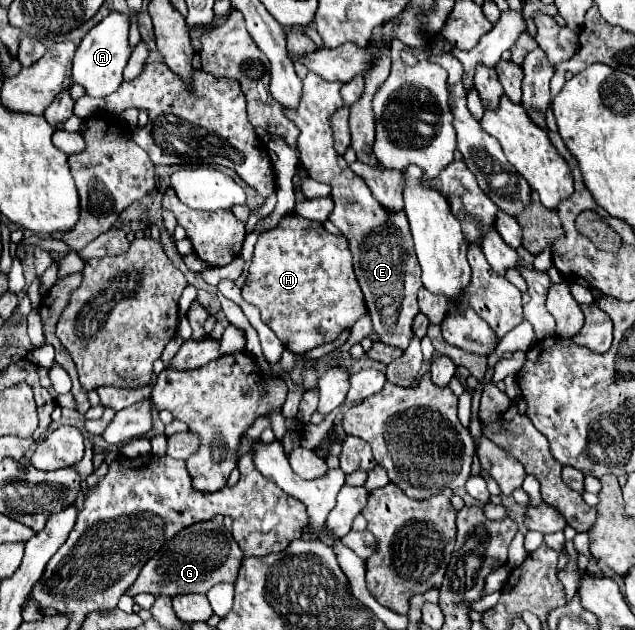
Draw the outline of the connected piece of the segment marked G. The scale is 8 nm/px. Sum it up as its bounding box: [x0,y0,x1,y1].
[127,520,243,596]

